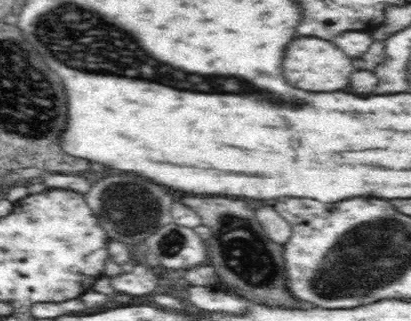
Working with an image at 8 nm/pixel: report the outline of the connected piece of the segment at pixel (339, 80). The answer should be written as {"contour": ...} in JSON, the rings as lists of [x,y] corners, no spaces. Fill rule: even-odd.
{"contour":[[[297,38],[287,46],[287,54],[283,60],[283,74],[291,86],[303,86],[303,90],[317,90],[317,92],[333,92],[345,88],[351,82],[351,74],[355,72],[351,58],[343,54],[339,46],[319,38]]]}

